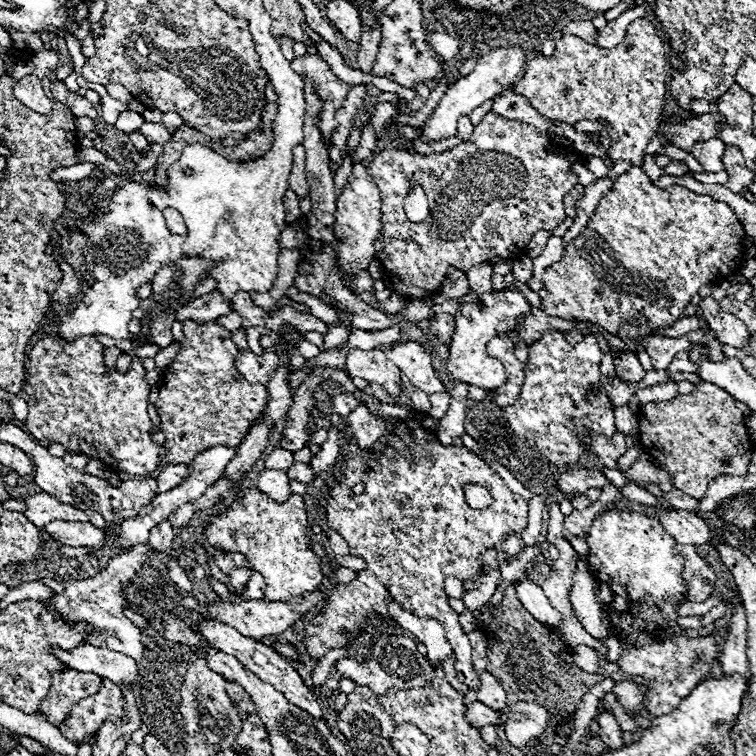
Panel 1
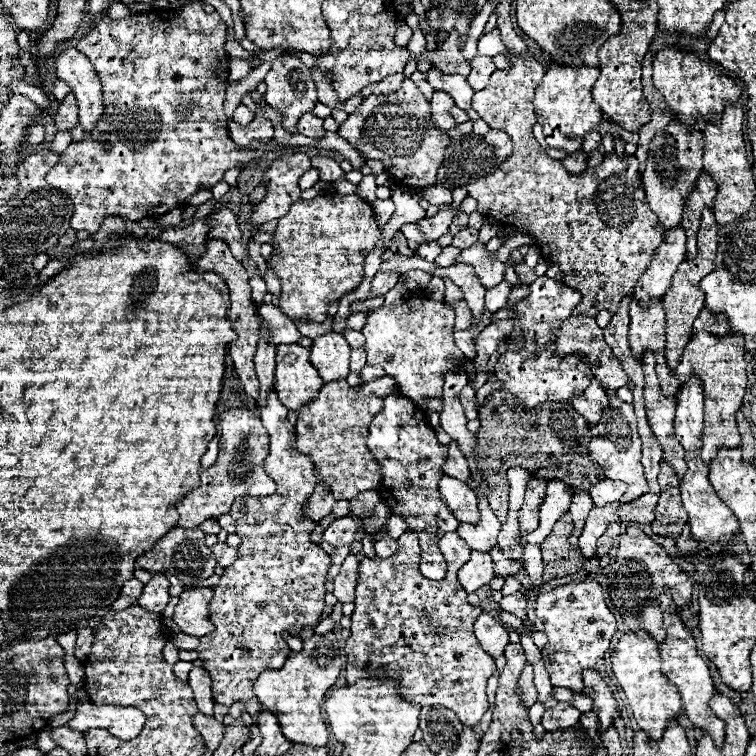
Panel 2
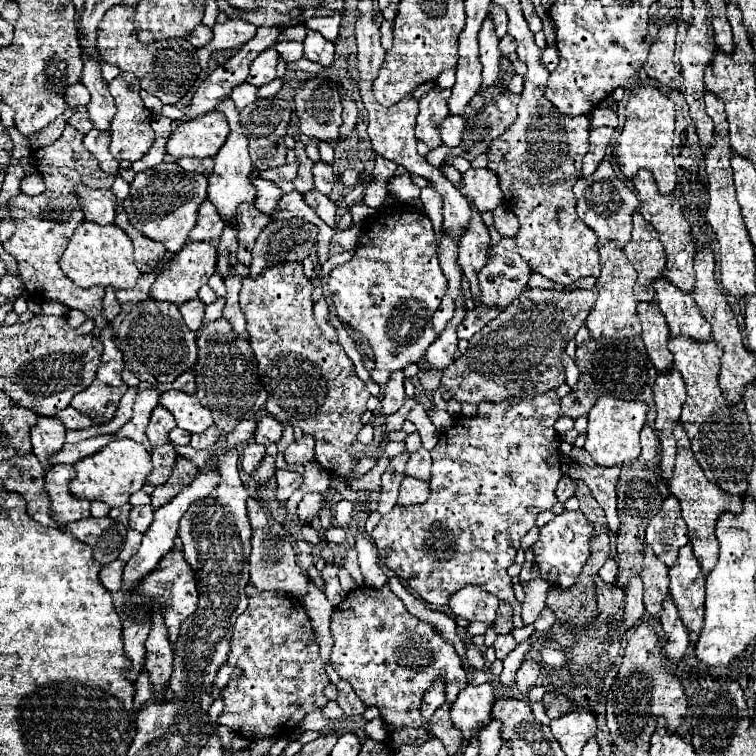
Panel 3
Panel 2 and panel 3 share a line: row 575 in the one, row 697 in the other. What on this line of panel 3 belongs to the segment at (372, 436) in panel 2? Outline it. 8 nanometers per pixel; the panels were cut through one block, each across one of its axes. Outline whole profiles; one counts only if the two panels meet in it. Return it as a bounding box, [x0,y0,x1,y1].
[420,678,446,722]

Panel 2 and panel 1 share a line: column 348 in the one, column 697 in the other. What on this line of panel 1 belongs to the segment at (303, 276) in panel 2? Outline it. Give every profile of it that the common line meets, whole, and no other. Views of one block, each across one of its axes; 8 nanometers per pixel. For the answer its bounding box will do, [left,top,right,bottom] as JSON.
[542,166,744,354]

